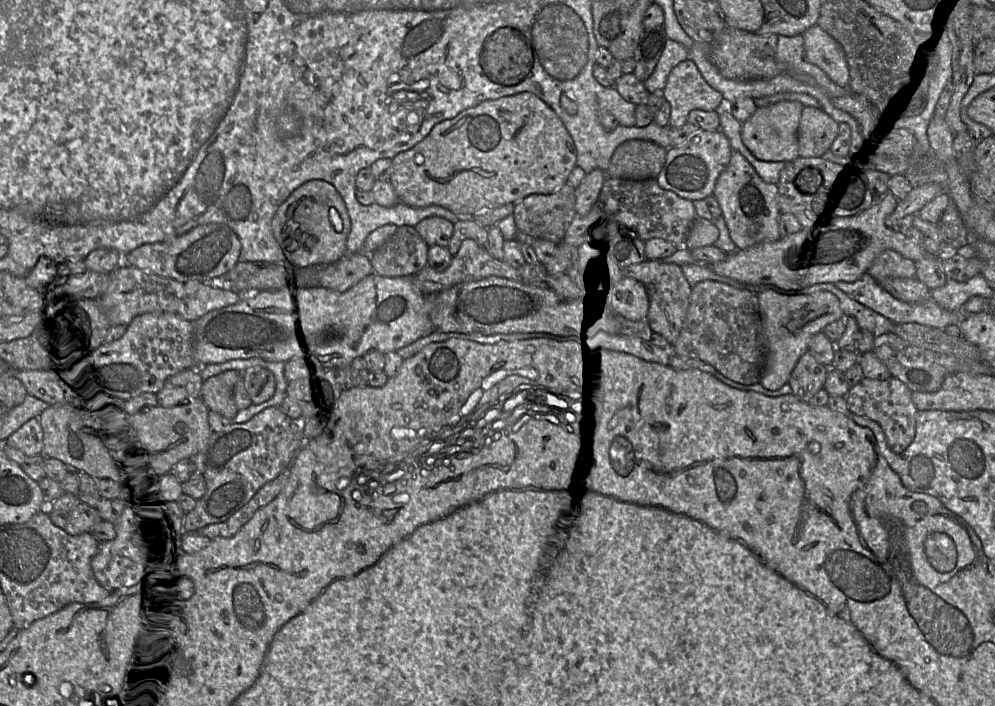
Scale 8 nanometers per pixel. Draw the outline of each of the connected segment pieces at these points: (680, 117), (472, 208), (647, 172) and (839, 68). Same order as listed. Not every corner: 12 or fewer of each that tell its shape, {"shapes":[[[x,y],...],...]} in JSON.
{"shapes":[[[690,59],[672,69],[660,94],[669,127],[684,126],[692,110],[728,105]],[[532,93],[392,159],[399,203],[459,218],[550,195],[573,139]],[[630,140],[613,153],[607,178],[655,180],[667,149]],[[818,25],[802,36],[805,61],[848,88],[840,44]]]}

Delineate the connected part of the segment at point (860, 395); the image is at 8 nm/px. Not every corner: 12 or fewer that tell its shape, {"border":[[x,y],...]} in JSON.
{"border":[[893,376],[864,378],[845,399],[877,422],[900,454],[916,434],[918,409]]}

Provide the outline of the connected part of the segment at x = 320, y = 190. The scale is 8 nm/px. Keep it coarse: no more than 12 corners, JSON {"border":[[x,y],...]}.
{"border":[[310,180],[272,232],[290,266],[347,253],[351,222],[335,187]]}

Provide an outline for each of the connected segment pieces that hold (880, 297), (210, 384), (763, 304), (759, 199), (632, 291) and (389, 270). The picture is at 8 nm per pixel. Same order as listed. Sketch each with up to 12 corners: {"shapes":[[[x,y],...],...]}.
{"shapes":[[[867,273],[835,286],[895,324],[945,329],[968,316],[899,300]],[[235,370],[203,381],[200,398],[212,412],[238,412]],[[831,292],[757,294],[760,384],[787,384],[810,339],[845,319]],[[739,152],[712,196],[737,250],[780,239],[777,185]],[[627,278],[608,289],[613,315],[645,321],[645,287]],[[413,226],[398,227],[370,255],[373,273],[414,276],[429,246]]]}

